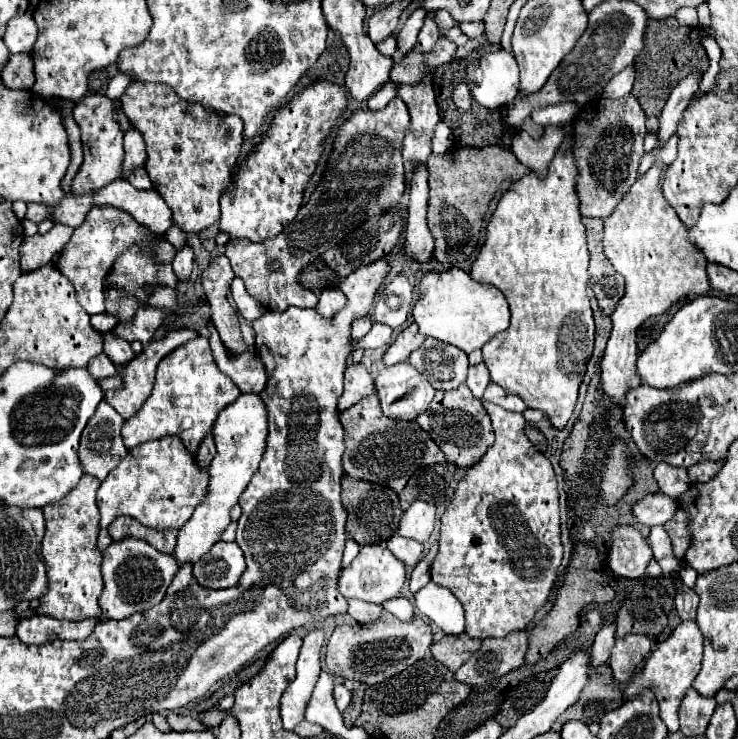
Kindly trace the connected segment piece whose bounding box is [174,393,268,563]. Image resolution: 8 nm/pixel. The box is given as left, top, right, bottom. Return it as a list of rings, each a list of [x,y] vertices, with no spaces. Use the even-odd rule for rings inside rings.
[[[256,393],[240,395],[230,407],[224,407],[214,423],[214,441],[218,453],[210,463],[210,489],[202,505],[196,507],[190,521],[178,531],[178,541],[174,547],[174,557],[178,563],[196,563],[214,543],[220,541],[224,529],[230,525],[230,509],[238,503],[238,497],[246,489],[254,471],[258,471],[258,463],[266,451],[266,409],[262,399]]]

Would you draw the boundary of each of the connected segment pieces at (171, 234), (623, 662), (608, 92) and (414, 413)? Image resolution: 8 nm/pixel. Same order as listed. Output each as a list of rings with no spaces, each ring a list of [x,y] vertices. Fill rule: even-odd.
[[[172,225],[172,227],[164,233],[164,237],[176,247],[176,251],[178,251],[178,247],[186,247],[186,243],[188,243],[188,233],[182,231],[178,225]]]
[[[624,635],[616,639],[608,665],[612,667],[612,677],[616,683],[626,683],[642,659],[650,653],[652,641],[646,635]]]
[[[626,67],[622,73],[614,75],[608,85],[604,87],[604,97],[612,97],[612,99],[624,99],[626,95],[630,95],[634,89],[634,67]]]
[[[406,361],[382,369],[374,383],[382,411],[392,419],[416,419],[434,399],[428,379]]]

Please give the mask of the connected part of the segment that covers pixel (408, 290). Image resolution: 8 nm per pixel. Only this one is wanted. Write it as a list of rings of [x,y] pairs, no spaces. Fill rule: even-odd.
[[[396,275],[392,283],[386,285],[384,297],[374,305],[374,321],[388,327],[400,327],[408,319],[412,307],[412,285],[404,275]]]

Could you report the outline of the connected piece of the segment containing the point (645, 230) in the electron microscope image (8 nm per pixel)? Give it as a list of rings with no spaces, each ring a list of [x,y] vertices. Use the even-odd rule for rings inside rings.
[[[664,163],[652,165],[624,195],[614,213],[604,219],[604,255],[614,269],[626,279],[626,293],[612,313],[612,335],[602,359],[602,387],[618,405],[624,405],[624,395],[630,387],[642,383],[636,373],[636,329],[652,315],[664,313],[682,297],[698,297],[710,293],[706,273],[706,257],[686,239],[686,225],[680,223],[676,211],[662,195]]]

